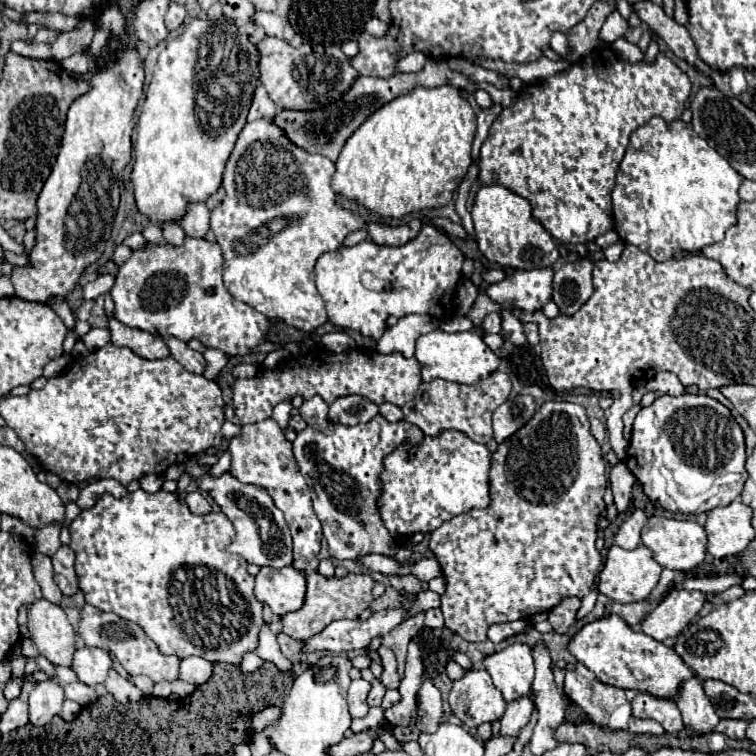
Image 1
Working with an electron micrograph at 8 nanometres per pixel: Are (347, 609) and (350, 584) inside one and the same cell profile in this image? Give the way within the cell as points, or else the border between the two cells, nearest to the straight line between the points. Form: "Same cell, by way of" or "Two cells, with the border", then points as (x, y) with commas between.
Same cell, by way of (358, 596)

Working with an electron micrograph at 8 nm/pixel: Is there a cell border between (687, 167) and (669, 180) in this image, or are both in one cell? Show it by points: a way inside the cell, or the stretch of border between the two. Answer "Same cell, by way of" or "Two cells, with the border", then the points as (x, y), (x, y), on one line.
Same cell, by way of (680, 178)

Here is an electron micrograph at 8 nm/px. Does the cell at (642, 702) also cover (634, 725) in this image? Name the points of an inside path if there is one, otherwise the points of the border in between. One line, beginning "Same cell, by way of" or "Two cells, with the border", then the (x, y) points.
Two cells, with the border (632, 716), (638, 717), (639, 719), (652, 719), (658, 721), (663, 726), (663, 729), (666, 732)

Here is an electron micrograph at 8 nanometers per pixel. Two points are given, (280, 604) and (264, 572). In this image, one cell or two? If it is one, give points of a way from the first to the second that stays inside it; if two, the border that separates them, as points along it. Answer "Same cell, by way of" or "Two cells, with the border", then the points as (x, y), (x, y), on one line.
Same cell, by way of (263, 590)

